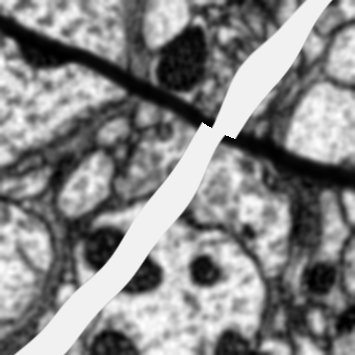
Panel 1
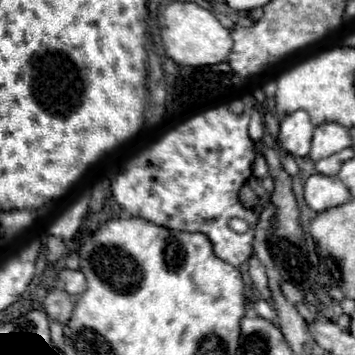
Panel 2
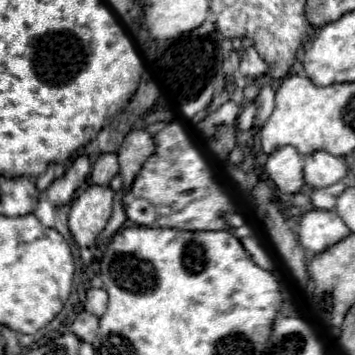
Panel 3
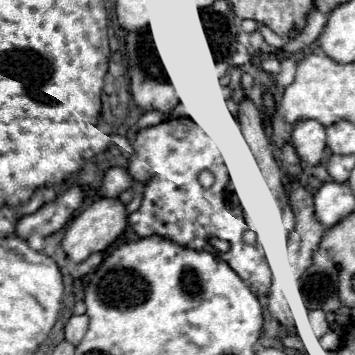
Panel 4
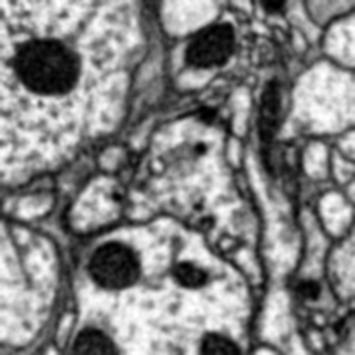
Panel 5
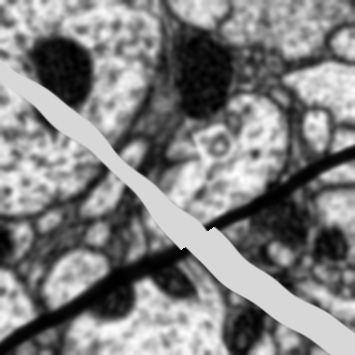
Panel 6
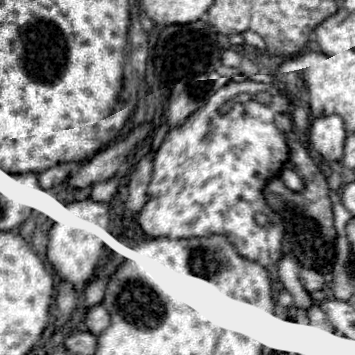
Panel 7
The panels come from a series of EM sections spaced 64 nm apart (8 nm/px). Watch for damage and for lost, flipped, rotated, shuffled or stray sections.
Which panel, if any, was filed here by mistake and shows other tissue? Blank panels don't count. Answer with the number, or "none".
none

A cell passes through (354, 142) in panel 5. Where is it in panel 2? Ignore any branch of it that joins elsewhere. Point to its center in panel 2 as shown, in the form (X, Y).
(329, 138)

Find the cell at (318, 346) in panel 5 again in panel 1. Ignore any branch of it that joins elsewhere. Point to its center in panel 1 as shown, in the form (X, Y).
(317, 324)

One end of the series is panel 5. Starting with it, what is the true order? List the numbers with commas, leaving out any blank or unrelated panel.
5, 1, 4, 3, 2, 7, 6

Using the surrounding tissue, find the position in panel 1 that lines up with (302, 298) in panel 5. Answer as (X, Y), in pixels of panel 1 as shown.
(311, 289)

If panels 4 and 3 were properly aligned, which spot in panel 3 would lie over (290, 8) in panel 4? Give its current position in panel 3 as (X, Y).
(279, 22)

